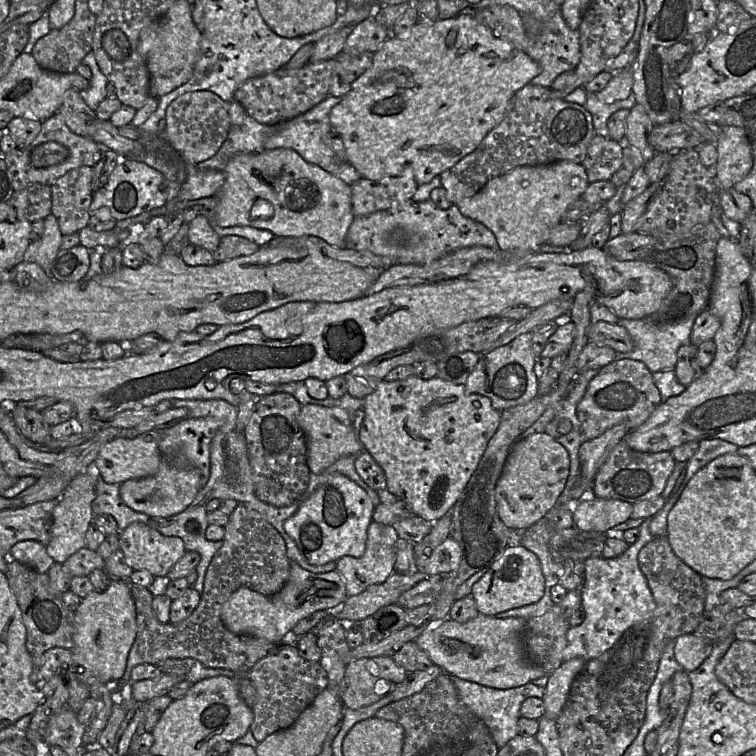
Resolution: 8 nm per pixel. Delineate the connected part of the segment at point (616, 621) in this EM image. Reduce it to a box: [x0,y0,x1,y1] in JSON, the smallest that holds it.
[563,532,655,662]

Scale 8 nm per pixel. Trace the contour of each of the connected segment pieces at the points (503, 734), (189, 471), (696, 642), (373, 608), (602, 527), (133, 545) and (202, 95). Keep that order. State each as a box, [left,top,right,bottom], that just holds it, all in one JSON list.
[[448,675,545,749],[119,459,201,517],[674,633,713,672],[324,570,429,623],[573,498,633,534],[118,523,186,577],[166,91,231,165]]

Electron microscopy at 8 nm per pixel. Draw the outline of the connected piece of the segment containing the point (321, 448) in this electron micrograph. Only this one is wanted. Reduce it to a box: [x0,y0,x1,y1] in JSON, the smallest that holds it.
[298,404,363,474]

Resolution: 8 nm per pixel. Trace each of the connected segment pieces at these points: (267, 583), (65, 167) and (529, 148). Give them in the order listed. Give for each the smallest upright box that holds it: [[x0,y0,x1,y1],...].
[[121,504,290,686],[3,112,103,191],[440,83,596,205]]

